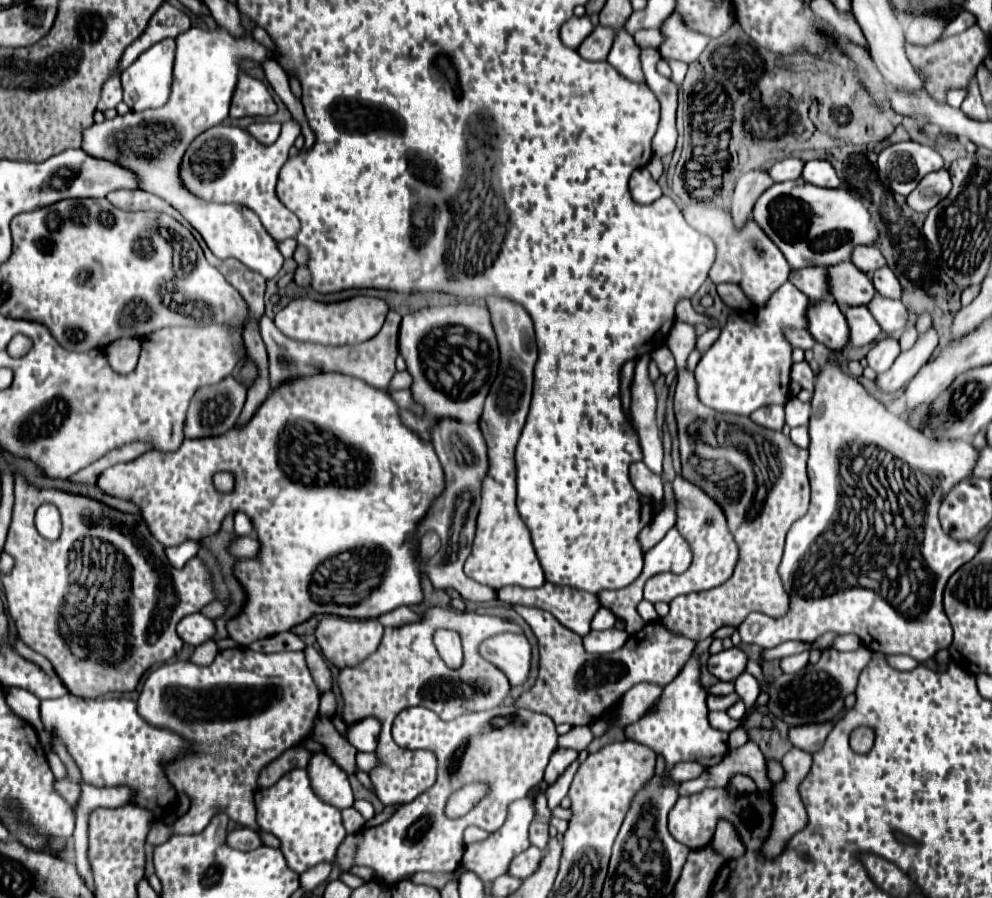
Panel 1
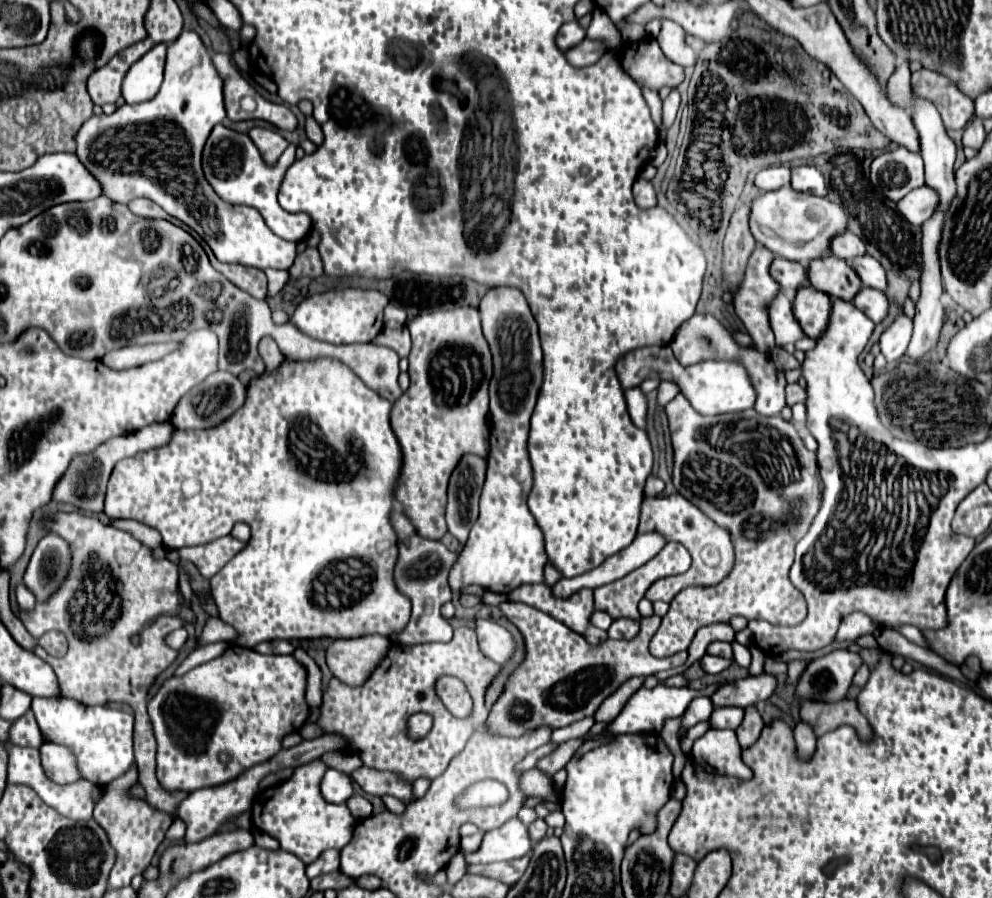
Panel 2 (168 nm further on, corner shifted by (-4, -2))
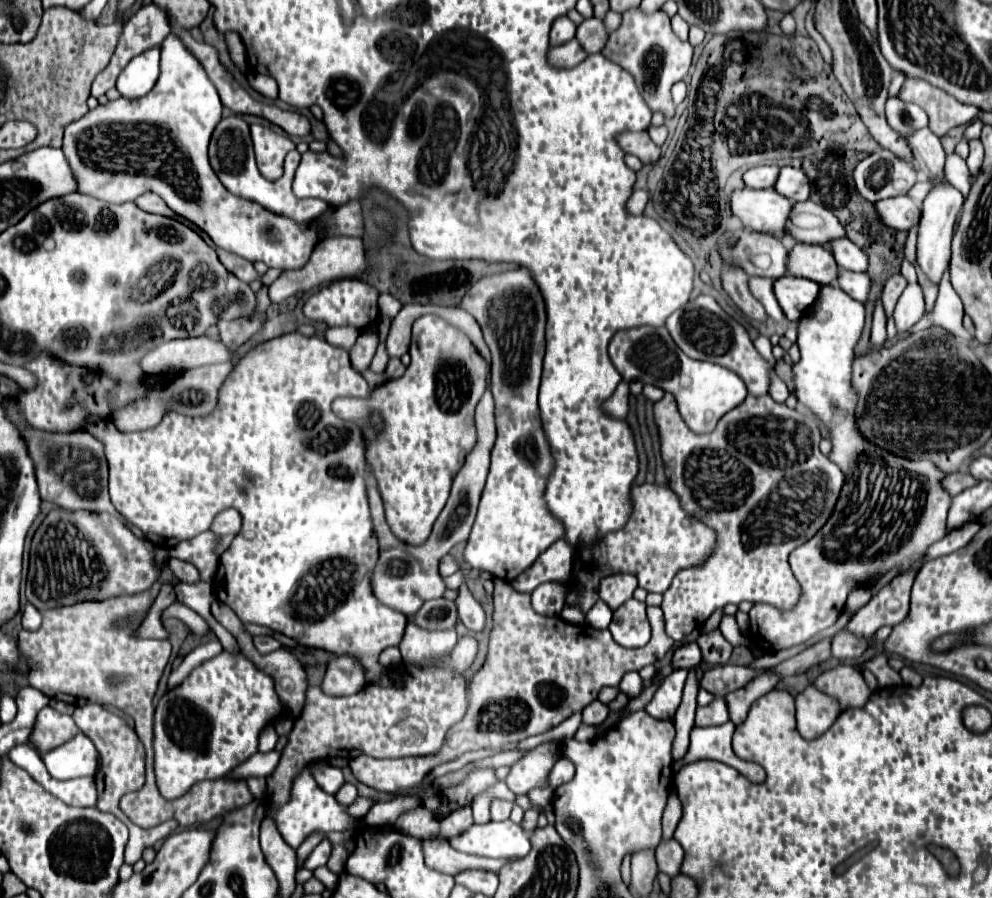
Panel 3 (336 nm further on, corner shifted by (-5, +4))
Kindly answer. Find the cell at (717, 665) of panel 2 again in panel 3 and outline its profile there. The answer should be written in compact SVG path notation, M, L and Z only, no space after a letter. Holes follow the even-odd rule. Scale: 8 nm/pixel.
M695 642L693 644L685 644L679 650L675 650L675 654L673 654L673 668L687 668L689 670L689 668L699 666L701 660L703 660L703 656L701 656L699 646Z

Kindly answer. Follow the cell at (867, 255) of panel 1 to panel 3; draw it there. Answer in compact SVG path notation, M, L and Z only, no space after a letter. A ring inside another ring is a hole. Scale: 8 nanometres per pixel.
M811 200L795 204L787 222L787 232L797 242L819 246L829 246L831 240L847 236L837 216L829 208L823 208L823 204L815 204Z

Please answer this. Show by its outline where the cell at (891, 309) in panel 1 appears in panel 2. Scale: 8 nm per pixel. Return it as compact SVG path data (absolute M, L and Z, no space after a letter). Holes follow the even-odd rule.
M864 288L864 290L860 290L860 292L854 296L852 304L854 304L856 308L860 308L860 310L862 310L870 320L874 320L876 324L878 324L880 320L884 320L886 314L888 314L888 300L886 300L886 296L884 296L882 290Z

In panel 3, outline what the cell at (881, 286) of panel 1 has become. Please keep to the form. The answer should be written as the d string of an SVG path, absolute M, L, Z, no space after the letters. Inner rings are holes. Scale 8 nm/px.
M849 238L833 240L831 252L833 252L839 268L845 268L851 272L867 272L867 266L869 266L867 254L861 248L857 248L857 244L853 244Z

